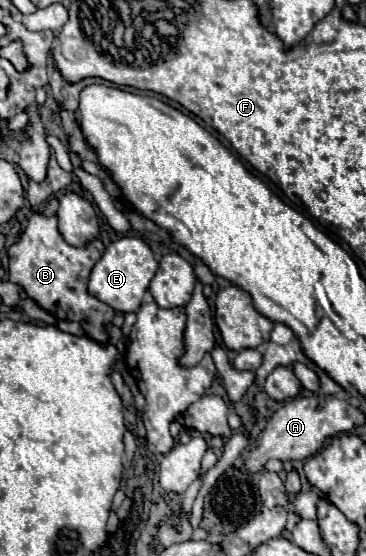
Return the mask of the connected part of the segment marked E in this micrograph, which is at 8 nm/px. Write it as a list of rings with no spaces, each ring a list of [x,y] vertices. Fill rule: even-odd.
[[[121,237],[105,249],[103,257],[93,267],[89,279],[89,293],[99,301],[111,305],[115,311],[133,313],[139,309],[155,271],[157,271],[157,261],[149,245],[141,237]]]

